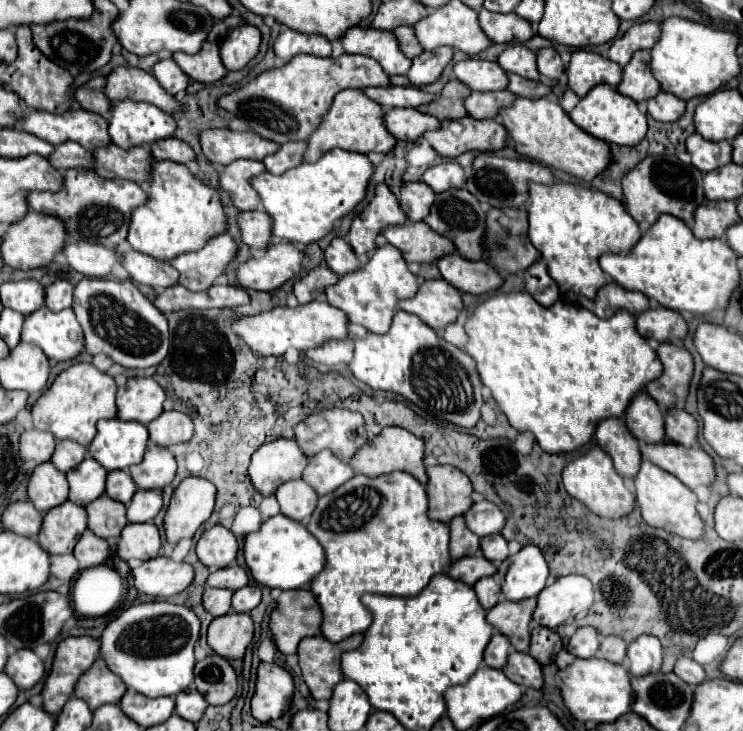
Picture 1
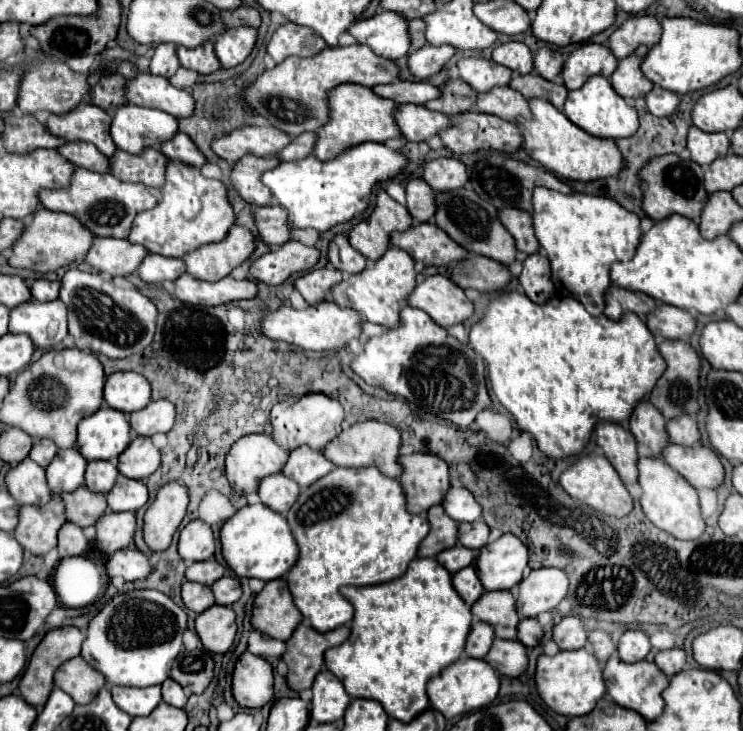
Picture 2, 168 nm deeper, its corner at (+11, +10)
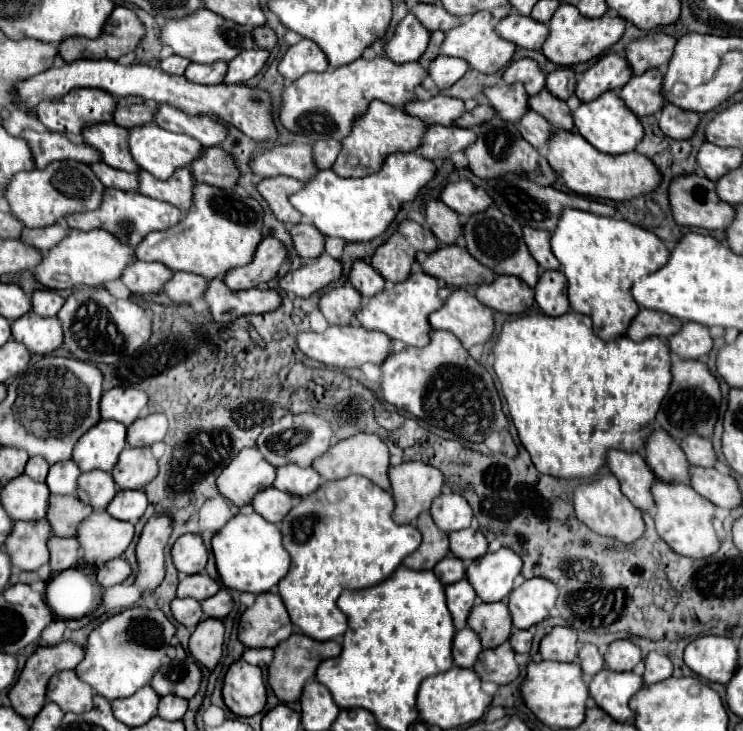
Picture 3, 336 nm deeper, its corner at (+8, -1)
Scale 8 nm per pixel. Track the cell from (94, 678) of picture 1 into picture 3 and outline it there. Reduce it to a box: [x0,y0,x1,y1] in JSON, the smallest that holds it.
[46,671,94,713]

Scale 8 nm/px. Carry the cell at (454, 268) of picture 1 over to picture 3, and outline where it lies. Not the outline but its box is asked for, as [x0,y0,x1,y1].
[474,275,534,313]

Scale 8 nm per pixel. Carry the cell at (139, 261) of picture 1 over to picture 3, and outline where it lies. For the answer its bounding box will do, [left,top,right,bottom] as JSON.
[162,273,208,303]

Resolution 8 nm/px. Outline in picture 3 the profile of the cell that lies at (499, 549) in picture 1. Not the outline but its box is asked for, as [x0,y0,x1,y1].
[450,529,488,561]

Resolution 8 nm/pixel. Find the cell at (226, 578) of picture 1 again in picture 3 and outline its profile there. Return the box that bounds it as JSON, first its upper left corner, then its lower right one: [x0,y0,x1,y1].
[178,573,220,601]

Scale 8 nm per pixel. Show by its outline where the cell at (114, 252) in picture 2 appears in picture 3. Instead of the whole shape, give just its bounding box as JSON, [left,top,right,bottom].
[120,259,172,295]

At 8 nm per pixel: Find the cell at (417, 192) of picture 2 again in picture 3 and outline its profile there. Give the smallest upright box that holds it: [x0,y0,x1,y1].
[426,201,460,245]

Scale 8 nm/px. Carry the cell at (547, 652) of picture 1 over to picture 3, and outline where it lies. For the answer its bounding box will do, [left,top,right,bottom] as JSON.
[510,629,532,653]

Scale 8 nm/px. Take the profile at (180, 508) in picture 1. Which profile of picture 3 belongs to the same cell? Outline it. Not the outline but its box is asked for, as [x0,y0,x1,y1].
[136,515,172,591]

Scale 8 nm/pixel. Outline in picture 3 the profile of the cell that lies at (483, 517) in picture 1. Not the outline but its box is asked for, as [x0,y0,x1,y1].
[430,493,474,533]

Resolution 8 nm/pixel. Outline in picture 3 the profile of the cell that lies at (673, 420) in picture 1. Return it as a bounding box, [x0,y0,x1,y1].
[680,435,716,467]

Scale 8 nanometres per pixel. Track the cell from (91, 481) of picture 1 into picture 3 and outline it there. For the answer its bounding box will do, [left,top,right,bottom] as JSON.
[46,461,80,495]

